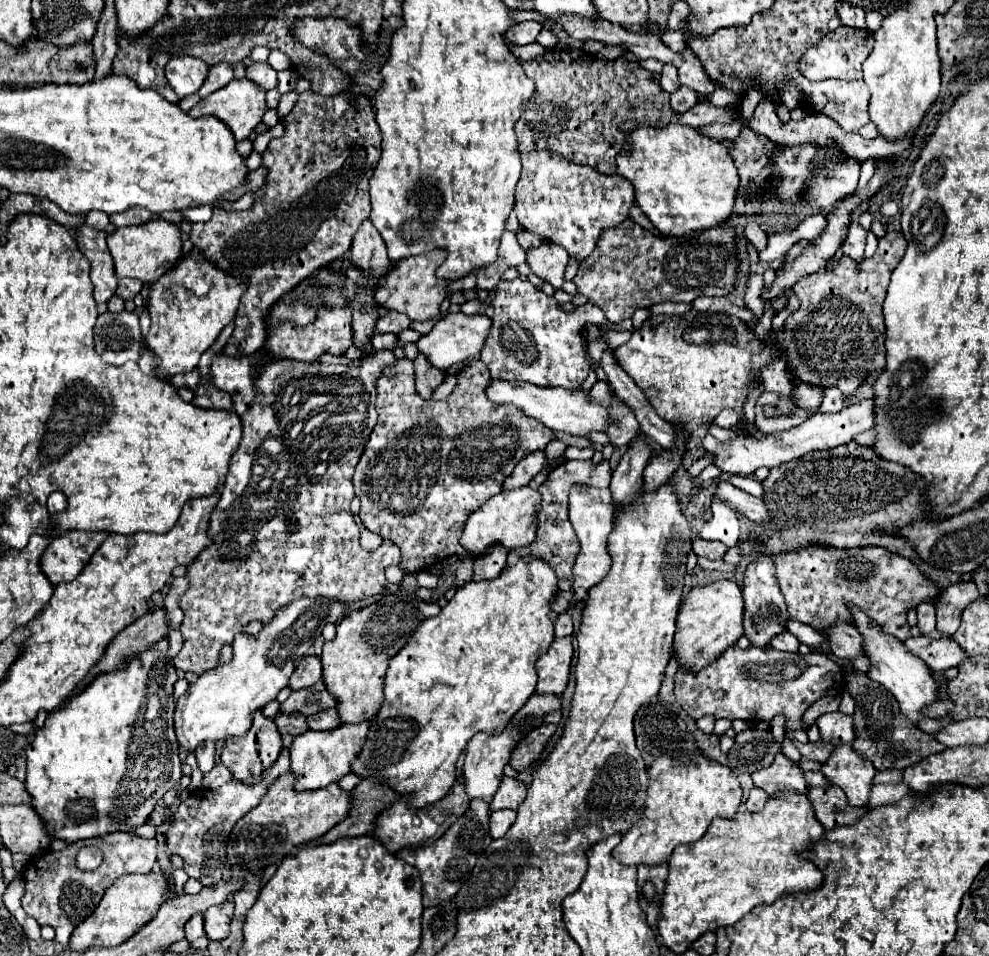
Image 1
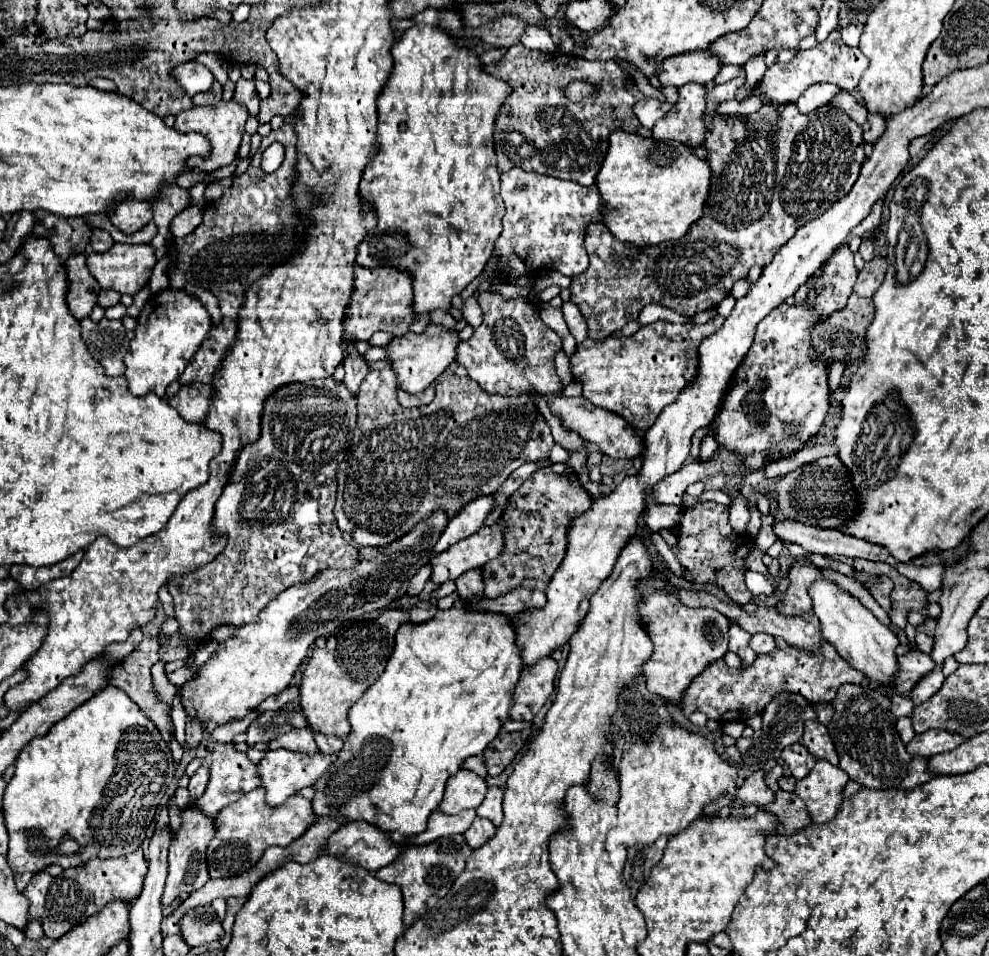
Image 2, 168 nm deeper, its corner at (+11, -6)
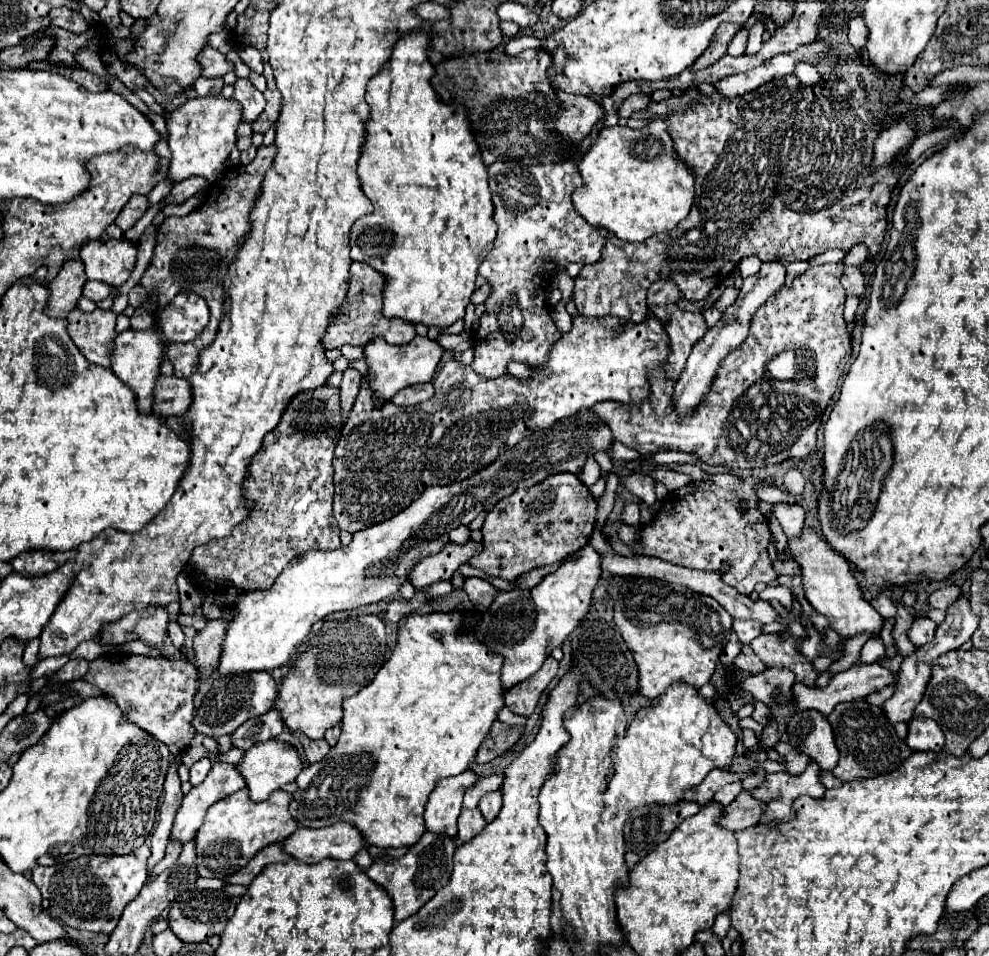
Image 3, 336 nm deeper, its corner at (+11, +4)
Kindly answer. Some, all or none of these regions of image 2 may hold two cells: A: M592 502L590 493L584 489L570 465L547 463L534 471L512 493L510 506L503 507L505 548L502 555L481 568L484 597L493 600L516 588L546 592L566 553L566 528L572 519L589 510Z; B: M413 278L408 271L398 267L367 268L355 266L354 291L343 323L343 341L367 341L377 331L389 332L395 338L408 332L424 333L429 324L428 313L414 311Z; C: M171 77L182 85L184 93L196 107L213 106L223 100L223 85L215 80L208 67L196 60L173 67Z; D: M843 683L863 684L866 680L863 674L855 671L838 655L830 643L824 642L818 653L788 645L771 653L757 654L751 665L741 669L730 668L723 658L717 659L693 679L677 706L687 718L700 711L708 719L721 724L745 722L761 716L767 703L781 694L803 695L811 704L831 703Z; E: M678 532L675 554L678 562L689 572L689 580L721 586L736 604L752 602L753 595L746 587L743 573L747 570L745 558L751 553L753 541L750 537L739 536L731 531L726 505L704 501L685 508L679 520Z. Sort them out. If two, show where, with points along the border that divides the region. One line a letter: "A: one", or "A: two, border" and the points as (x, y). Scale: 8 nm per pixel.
A: one
B: one
C: two, border (215, 80), (210, 88), (198, 92), (191, 98)
D: one
E: one

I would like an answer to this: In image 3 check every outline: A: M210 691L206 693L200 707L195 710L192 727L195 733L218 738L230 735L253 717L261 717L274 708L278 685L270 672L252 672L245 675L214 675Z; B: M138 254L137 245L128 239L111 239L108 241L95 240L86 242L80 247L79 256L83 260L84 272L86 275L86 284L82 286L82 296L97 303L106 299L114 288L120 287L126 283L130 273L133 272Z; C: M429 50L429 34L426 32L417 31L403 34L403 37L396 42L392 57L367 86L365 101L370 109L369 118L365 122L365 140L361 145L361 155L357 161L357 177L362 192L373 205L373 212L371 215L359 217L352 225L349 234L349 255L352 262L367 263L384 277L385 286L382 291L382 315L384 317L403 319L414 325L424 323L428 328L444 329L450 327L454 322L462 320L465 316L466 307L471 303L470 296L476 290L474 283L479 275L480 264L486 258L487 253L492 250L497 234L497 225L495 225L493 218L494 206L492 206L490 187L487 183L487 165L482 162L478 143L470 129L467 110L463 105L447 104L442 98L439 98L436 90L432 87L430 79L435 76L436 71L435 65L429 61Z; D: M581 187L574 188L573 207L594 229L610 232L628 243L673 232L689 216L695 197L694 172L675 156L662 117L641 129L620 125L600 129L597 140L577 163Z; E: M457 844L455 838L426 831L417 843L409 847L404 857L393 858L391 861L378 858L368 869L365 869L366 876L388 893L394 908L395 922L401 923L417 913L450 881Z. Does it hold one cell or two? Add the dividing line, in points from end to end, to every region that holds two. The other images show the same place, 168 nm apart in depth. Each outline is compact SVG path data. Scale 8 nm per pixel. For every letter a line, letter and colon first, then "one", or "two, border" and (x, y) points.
A: one
B: two, border (87, 280), (101, 280), (115, 287)
C: one
D: one
E: one

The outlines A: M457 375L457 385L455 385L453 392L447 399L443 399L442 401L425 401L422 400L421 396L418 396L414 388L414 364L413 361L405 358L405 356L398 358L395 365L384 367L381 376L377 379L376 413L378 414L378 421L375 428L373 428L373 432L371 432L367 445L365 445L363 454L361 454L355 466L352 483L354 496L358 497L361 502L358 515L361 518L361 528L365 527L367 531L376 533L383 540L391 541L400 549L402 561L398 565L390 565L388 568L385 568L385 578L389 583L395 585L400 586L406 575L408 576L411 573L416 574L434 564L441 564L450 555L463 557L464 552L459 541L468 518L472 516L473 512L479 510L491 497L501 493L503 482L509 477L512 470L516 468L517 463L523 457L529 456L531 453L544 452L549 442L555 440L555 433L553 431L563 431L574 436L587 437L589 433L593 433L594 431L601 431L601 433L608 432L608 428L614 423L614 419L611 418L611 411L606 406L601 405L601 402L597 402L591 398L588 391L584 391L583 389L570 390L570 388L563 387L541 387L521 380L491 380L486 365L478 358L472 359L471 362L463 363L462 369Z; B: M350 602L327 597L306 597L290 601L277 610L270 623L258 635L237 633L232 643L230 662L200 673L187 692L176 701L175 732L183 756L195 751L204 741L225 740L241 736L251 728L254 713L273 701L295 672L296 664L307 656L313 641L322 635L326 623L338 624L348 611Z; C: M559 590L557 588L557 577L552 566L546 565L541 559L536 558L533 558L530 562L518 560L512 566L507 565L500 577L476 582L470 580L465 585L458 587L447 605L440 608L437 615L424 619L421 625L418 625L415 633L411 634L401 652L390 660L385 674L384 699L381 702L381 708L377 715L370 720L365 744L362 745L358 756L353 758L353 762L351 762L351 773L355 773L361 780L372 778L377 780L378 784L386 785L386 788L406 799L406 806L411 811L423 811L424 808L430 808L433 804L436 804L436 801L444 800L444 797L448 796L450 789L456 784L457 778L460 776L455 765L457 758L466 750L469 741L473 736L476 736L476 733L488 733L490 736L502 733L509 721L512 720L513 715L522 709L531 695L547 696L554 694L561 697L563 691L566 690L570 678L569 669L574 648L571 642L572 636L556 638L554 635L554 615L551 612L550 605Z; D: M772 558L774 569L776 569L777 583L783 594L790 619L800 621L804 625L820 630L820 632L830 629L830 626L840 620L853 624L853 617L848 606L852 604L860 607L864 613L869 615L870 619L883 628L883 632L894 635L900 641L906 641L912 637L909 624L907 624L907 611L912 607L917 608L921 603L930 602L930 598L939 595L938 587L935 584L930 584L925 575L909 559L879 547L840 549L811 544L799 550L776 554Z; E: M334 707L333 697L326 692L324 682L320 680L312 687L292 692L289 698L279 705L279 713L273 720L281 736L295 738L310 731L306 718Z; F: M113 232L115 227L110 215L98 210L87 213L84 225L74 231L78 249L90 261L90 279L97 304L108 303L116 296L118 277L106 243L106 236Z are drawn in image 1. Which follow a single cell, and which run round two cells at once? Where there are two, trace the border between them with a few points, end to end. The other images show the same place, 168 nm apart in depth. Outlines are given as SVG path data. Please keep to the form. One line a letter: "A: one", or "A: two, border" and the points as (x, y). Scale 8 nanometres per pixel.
A: two, border (491, 380), (486, 386), (485, 393), (493, 403), (512, 404), (553, 430)
B: one
C: two, border (556, 638), (534, 663), (537, 676), (535, 693)
D: one
E: two, border (278, 714), (296, 712), (305, 718)
F: two, border (84, 224), (99, 228), (106, 235)

